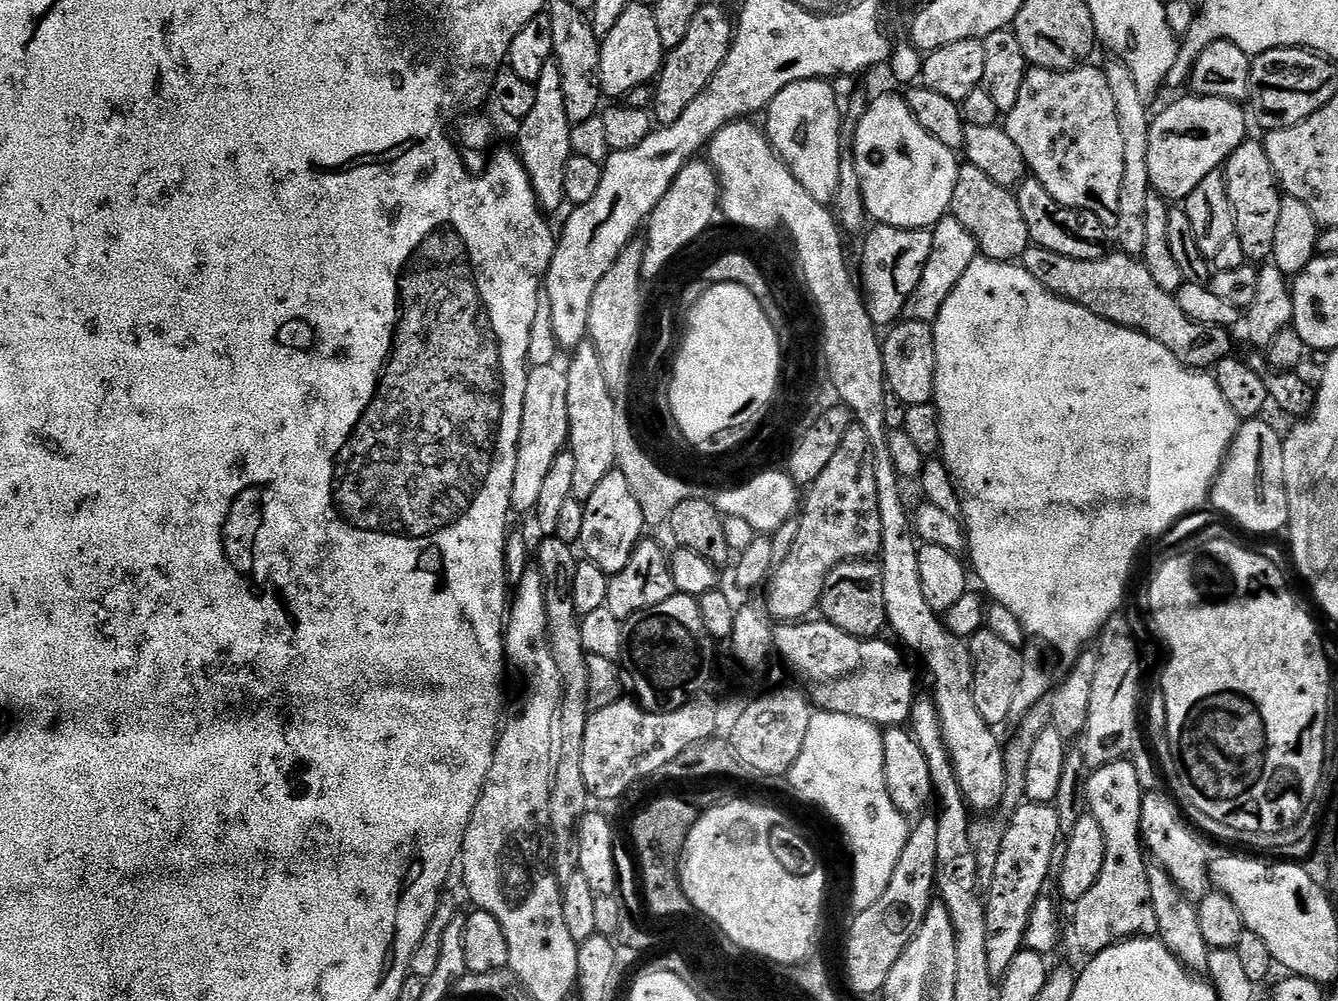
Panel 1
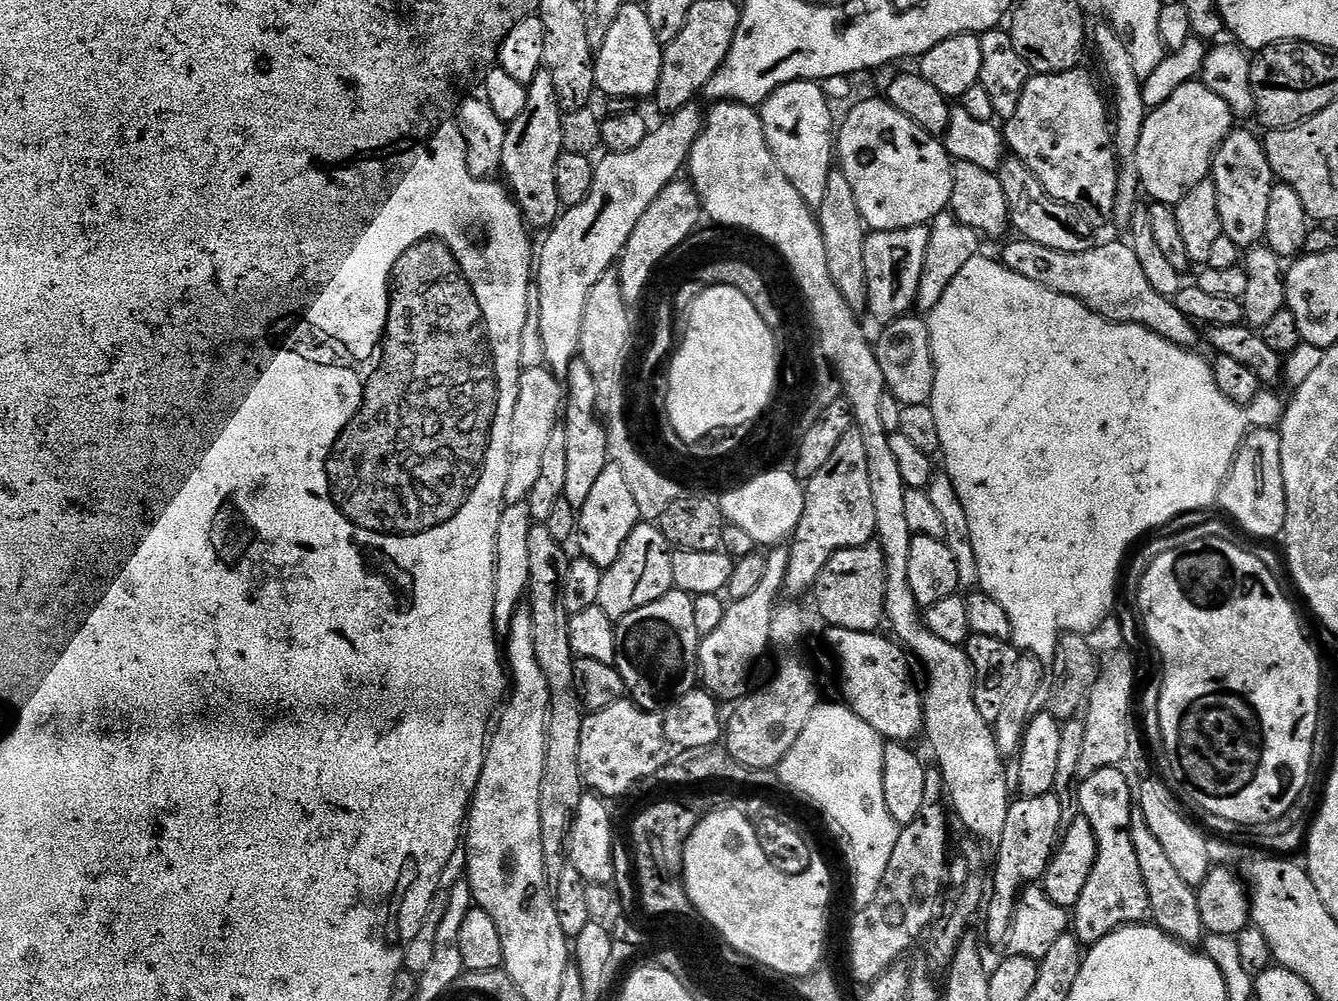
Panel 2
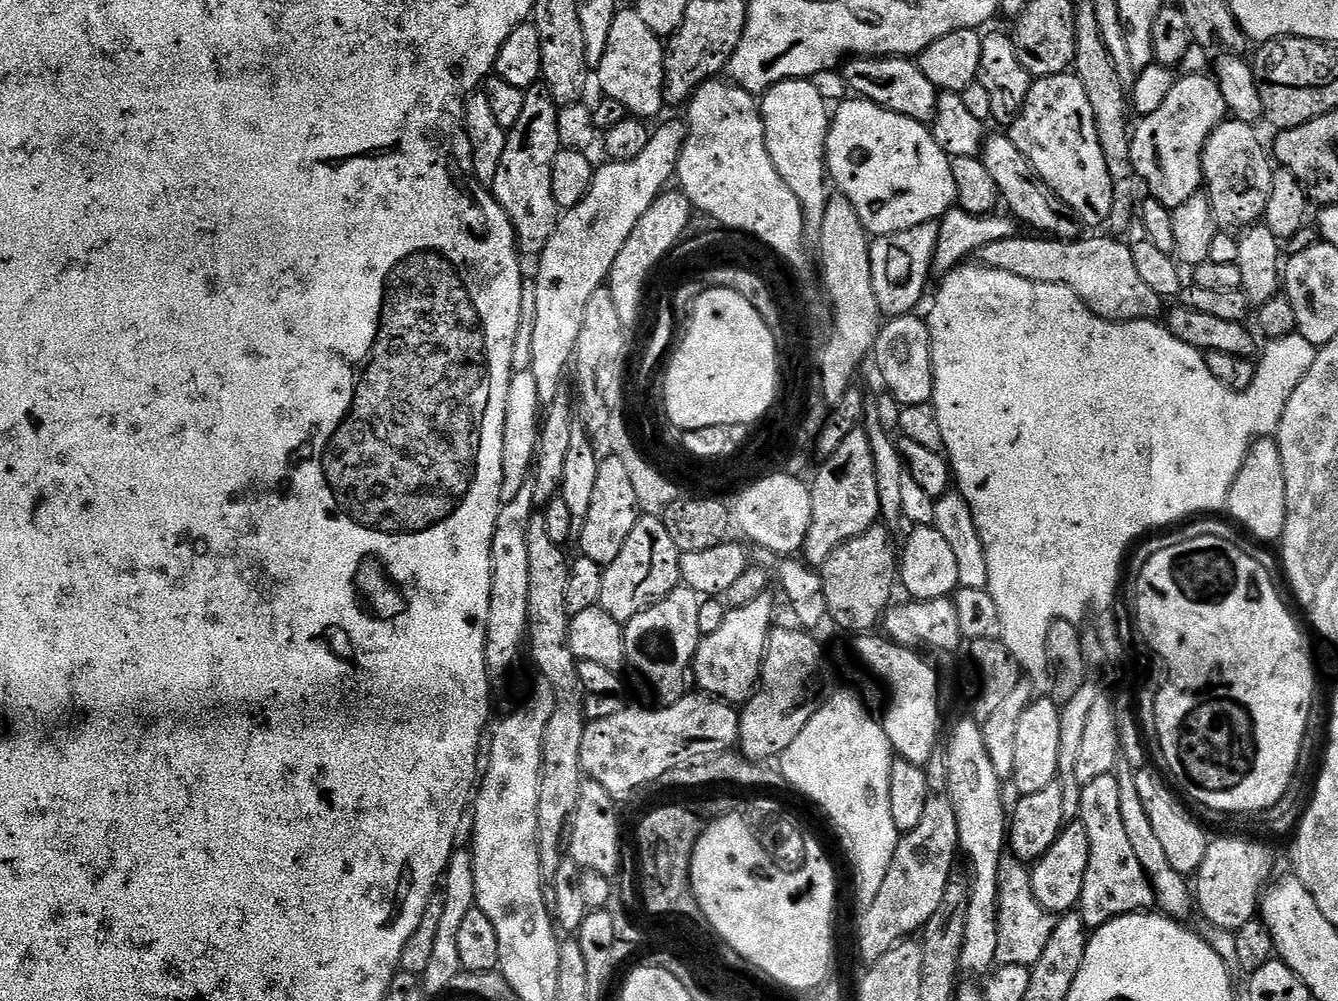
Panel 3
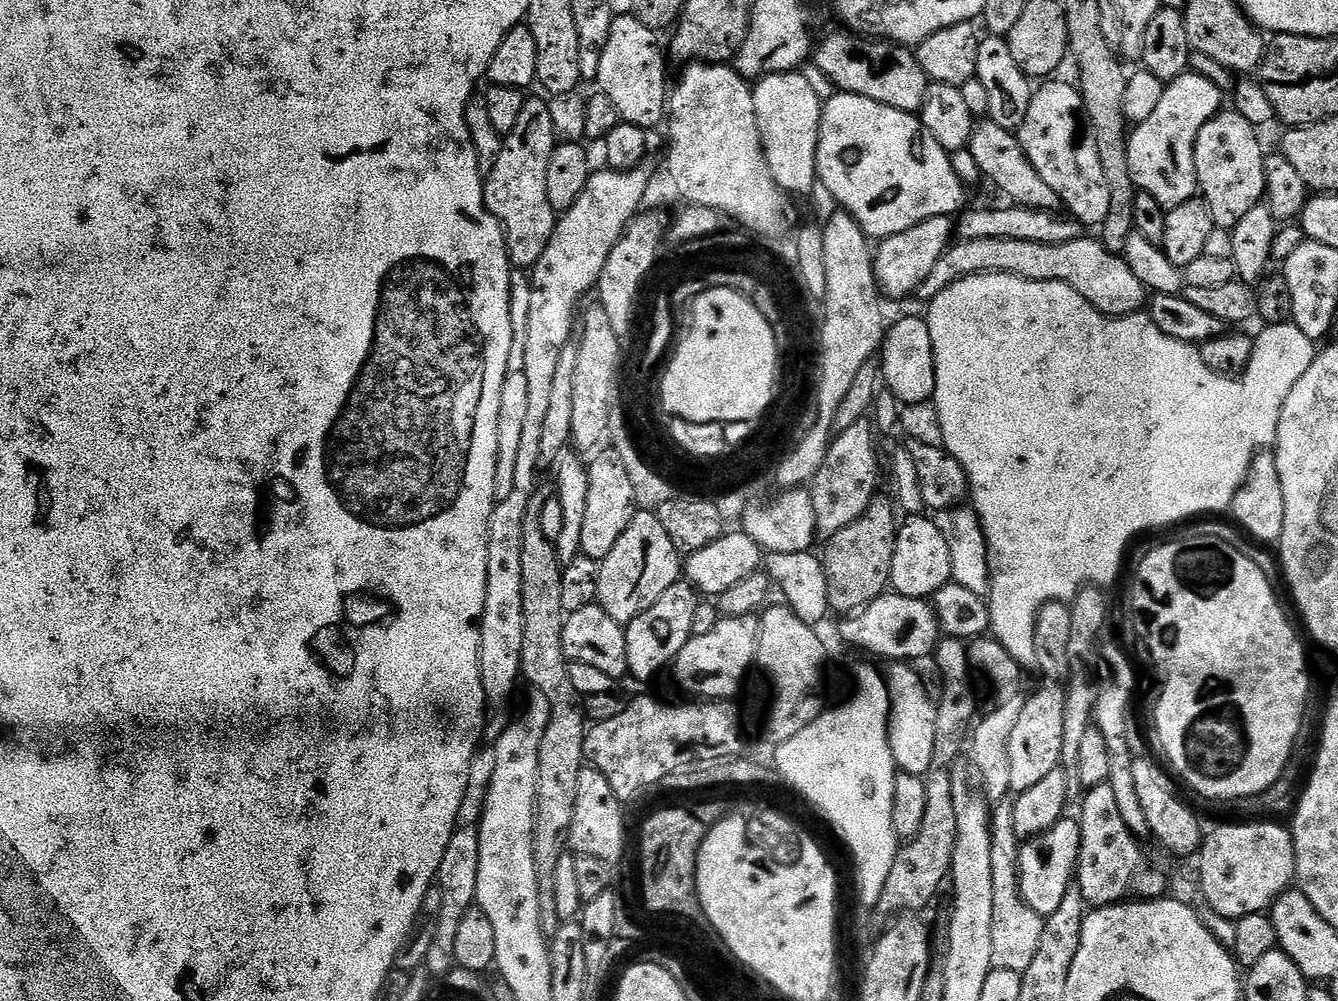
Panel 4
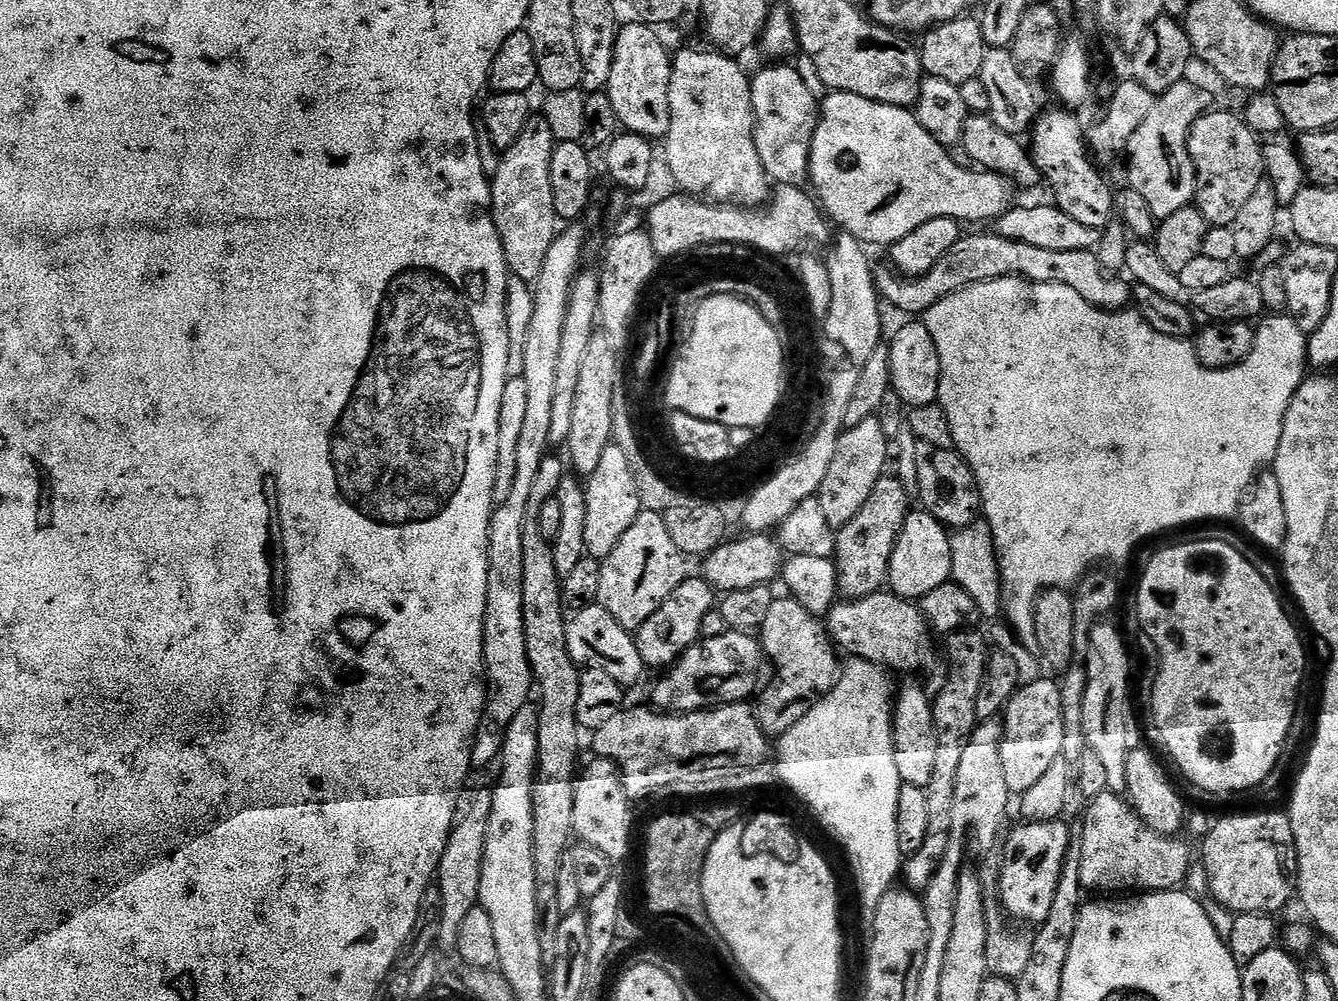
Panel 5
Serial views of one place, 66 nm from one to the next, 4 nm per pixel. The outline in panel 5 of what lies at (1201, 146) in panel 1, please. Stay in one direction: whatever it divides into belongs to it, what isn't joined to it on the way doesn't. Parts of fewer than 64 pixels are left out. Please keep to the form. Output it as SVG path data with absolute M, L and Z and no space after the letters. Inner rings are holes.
M1181 82L1170 86L1170 90L1166 90L1157 99L1150 114L1146 114L1146 122L1142 122L1142 126L1138 126L1138 130L1134 130L1134 138L1130 138L1128 143L1126 153L1126 159L1128 159L1127 183L1134 190L1138 190L1138 194L1142 194L1143 201L1146 202L1146 206L1150 208L1157 221L1170 218L1170 214L1174 214L1174 210L1189 207L1196 198L1196 171L1194 170L1194 162L1190 158L1188 135L1192 129L1192 123L1209 111L1210 104L1208 104L1207 94L1198 85L1188 83Z

